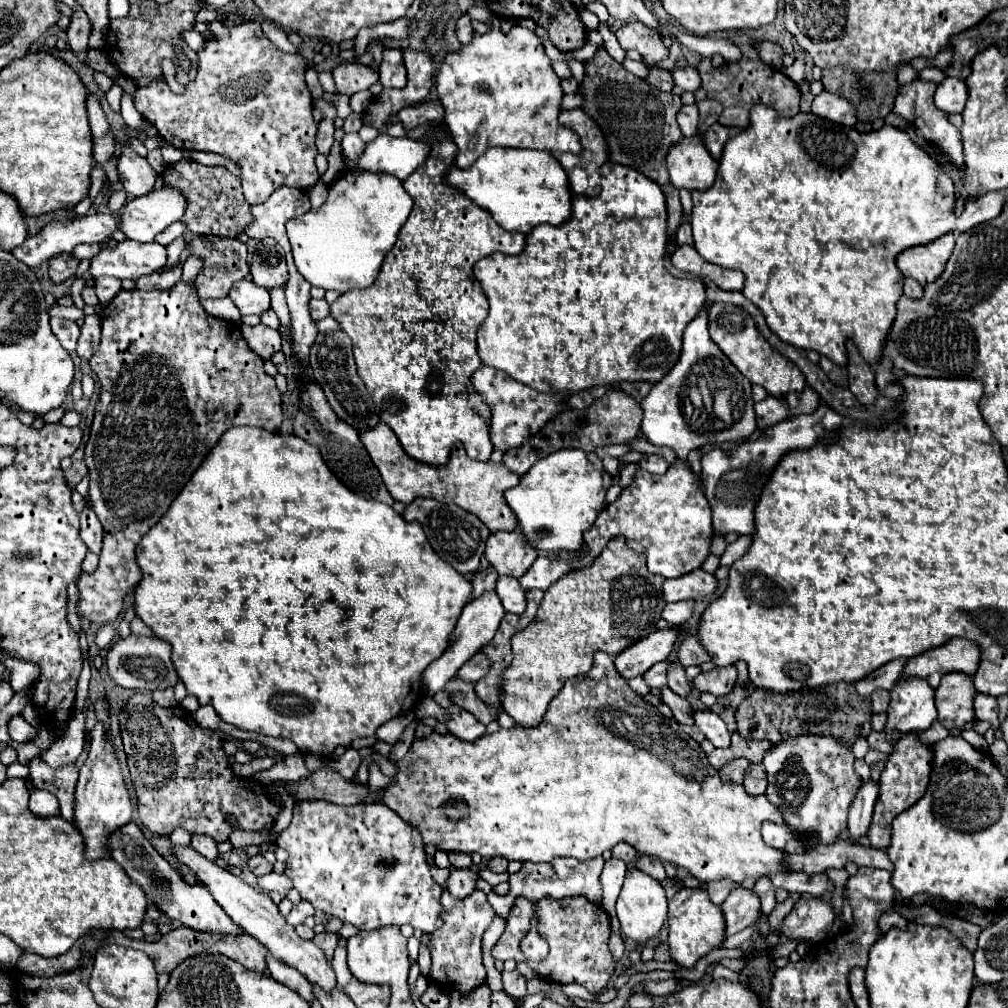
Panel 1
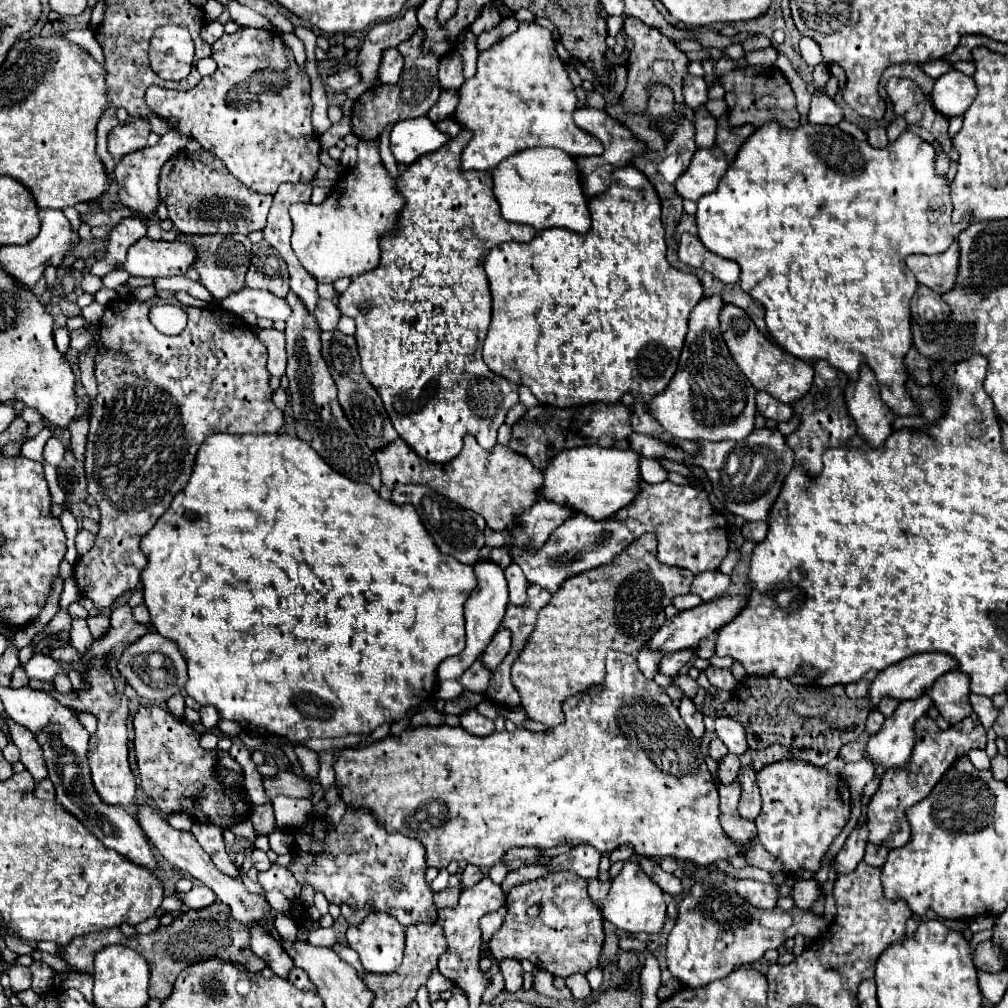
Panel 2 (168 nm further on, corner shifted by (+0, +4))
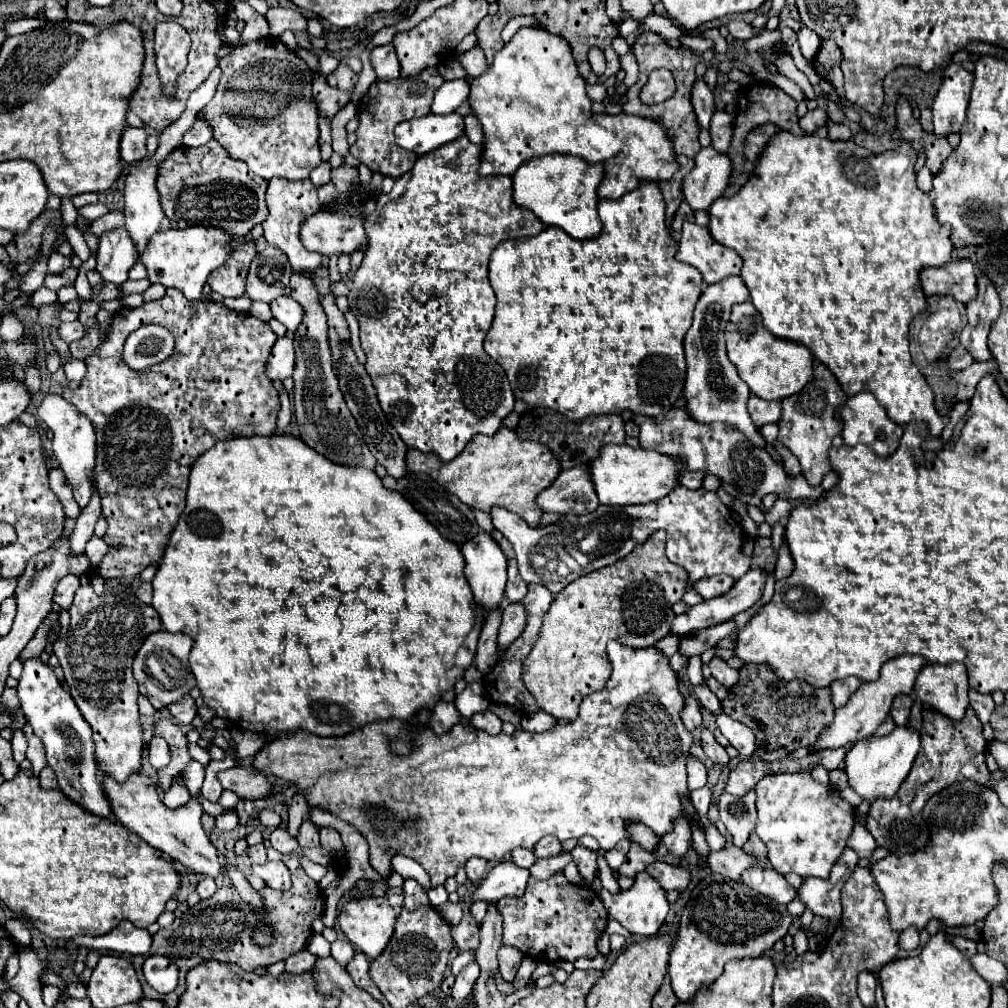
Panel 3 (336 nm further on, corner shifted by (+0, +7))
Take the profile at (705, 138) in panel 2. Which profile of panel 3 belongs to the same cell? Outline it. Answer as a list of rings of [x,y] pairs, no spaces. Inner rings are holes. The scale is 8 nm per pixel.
[[[715,110],[711,124],[709,124],[709,134],[711,134],[711,146],[717,152],[727,152],[731,134],[733,134],[733,118],[725,110]]]

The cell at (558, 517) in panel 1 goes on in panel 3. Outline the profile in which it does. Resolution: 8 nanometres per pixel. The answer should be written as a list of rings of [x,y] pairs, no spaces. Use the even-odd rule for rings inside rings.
[[[627,444],[621,446],[603,446],[599,456],[589,462],[591,482],[599,496],[601,504],[607,506],[627,506],[627,504],[647,504],[667,496],[667,492],[677,484],[677,474],[681,466],[669,456],[657,450],[631,448]]]

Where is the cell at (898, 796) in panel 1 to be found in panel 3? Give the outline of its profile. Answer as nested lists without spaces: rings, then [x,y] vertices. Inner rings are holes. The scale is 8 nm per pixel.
[[[967,708],[965,718],[961,722],[953,722],[947,716],[939,714],[939,712],[925,710],[923,712],[923,726],[921,726],[921,746],[923,748],[917,754],[907,778],[901,784],[901,788],[899,788],[899,792],[891,800],[875,800],[871,804],[869,814],[867,814],[867,826],[869,826],[869,832],[873,834],[877,846],[883,846],[889,852],[899,854],[899,856],[909,854],[909,852],[917,852],[917,850],[921,850],[921,848],[927,846],[927,842],[929,842],[929,830],[925,826],[921,810],[923,810],[923,806],[925,806],[925,802],[927,802],[929,796],[933,796],[935,792],[947,788],[953,782],[961,782],[961,780],[967,780],[967,778],[971,778],[971,780],[975,780],[975,782],[979,782],[983,786],[989,784],[989,770],[985,766],[985,748],[987,748],[987,742],[985,742],[983,734],[981,734],[981,722],[975,716],[973,708]]]

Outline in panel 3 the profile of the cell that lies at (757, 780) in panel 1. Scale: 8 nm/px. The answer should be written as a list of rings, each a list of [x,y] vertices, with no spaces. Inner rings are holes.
[[[755,790],[747,792],[747,796],[735,798],[727,792],[719,796],[719,816],[725,824],[735,846],[743,846],[749,834],[755,830],[757,810],[755,810]]]

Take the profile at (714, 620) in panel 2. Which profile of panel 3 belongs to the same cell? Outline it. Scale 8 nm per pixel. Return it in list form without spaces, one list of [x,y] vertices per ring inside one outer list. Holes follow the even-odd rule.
[[[749,570],[743,578],[739,578],[733,584],[733,588],[727,594],[717,596],[717,598],[711,598],[711,600],[703,600],[699,604],[691,606],[689,612],[675,616],[675,620],[671,624],[671,634],[683,638],[683,636],[687,636],[691,632],[697,632],[697,630],[703,630],[703,628],[711,628],[711,626],[717,626],[721,622],[727,622],[727,620],[735,618],[739,612],[745,612],[745,610],[753,608],[761,600],[763,586],[765,586],[765,572],[763,570]]]

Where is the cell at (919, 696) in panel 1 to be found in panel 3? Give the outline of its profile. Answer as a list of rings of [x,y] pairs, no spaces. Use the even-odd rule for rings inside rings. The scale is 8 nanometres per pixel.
[[[895,726],[895,730],[887,736],[867,736],[859,740],[845,756],[845,772],[849,778],[851,788],[861,794],[861,798],[891,798],[901,782],[907,778],[915,756],[919,754],[921,748],[921,736],[919,730],[913,726]]]

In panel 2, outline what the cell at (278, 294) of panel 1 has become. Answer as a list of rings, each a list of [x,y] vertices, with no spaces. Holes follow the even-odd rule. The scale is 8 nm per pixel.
[[[289,291],[285,297],[291,305],[293,313],[291,319],[287,319],[287,377],[289,377],[289,395],[293,405],[293,417],[295,417],[295,429],[297,437],[303,441],[309,441],[309,445],[341,475],[357,481],[367,483],[375,491],[381,487],[381,473],[379,465],[375,461],[373,451],[357,439],[353,433],[351,423],[347,421],[341,405],[337,403],[337,387],[331,379],[331,373],[327,369],[327,363],[321,357],[321,329],[317,319],[307,311],[303,301]]]

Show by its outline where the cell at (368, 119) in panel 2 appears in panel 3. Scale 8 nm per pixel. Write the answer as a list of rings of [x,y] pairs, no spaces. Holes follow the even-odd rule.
[[[435,66],[425,68],[419,76],[399,78],[395,82],[373,82],[359,104],[359,128],[357,128],[357,142],[351,146],[351,154],[359,158],[367,168],[377,170],[385,176],[399,178],[401,174],[409,172],[417,160],[415,152],[407,152],[395,144],[393,128],[397,122],[409,120],[413,116],[425,116],[431,110],[433,94],[443,84],[443,76],[437,72]]]

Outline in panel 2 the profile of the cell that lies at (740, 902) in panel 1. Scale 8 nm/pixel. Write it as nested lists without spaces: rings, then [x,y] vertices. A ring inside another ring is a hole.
[[[741,879],[741,881],[737,881],[735,891],[743,899],[753,903],[755,907],[775,909],[777,901],[779,901],[779,891],[777,891],[775,885],[765,885],[765,883],[755,881],[755,879]]]

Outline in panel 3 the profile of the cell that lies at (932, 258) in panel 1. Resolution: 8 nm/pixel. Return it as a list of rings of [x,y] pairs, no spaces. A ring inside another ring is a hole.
[[[955,258],[939,268],[925,268],[919,278],[927,296],[949,294],[967,304],[977,294],[977,280],[969,258]]]

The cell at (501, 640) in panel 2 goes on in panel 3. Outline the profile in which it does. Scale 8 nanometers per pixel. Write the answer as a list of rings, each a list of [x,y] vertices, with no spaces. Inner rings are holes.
[[[505,604],[503,608],[503,622],[497,636],[497,646],[507,648],[519,634],[523,632],[527,624],[527,612],[521,604]]]

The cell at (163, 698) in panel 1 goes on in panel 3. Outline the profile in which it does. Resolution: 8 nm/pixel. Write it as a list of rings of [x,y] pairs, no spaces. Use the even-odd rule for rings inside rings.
[[[189,694],[183,696],[181,700],[173,702],[173,704],[169,706],[169,710],[171,710],[171,714],[177,718],[179,724],[191,724],[191,720],[193,720],[195,714],[197,714],[195,700],[193,700]]]

